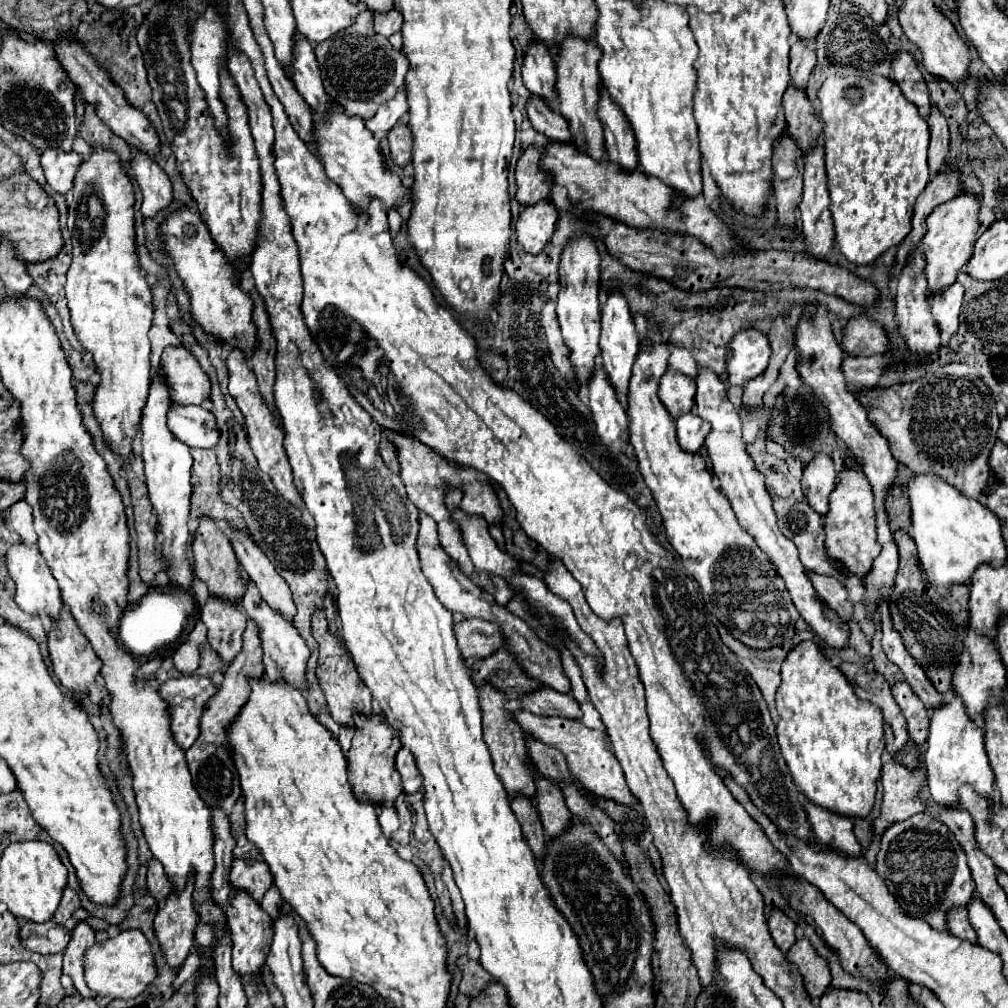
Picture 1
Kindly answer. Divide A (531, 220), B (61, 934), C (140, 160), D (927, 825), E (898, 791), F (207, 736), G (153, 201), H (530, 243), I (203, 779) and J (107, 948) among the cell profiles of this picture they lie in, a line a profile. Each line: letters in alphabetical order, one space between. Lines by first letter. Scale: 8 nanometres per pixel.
A H
B
C G
D
E
F I
J

